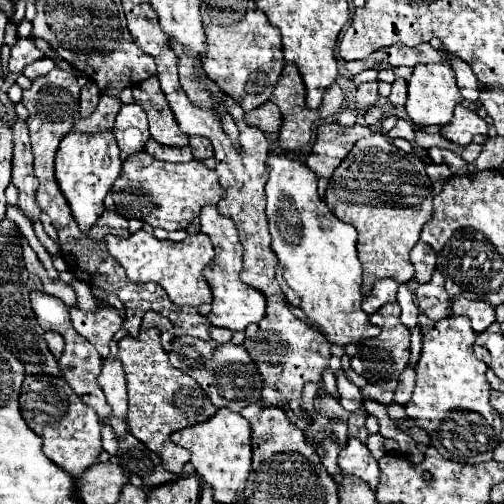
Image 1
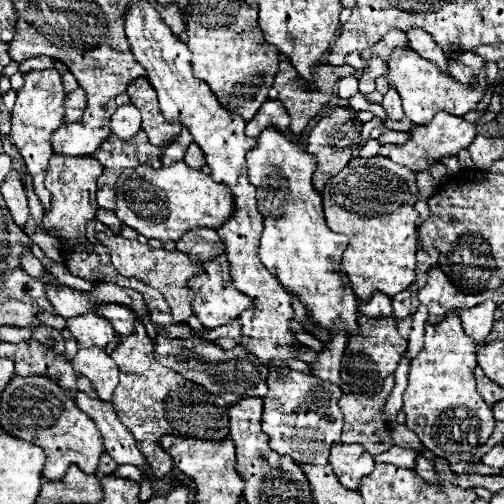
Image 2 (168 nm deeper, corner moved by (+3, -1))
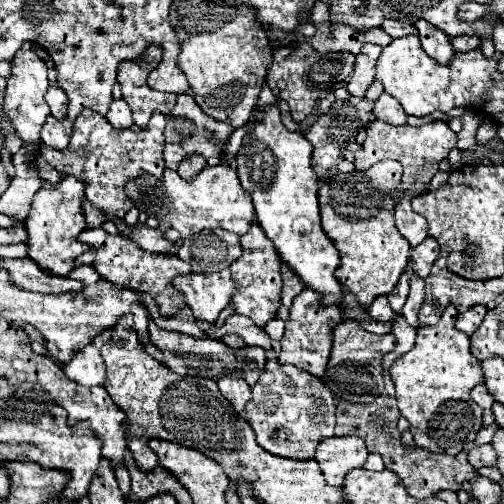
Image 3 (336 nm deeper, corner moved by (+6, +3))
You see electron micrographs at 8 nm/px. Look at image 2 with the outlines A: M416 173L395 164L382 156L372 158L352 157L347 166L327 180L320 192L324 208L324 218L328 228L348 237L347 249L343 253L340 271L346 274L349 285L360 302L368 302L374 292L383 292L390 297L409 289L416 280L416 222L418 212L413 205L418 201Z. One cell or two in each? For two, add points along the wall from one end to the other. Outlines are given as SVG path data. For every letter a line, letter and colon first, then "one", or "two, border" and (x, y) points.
A: one

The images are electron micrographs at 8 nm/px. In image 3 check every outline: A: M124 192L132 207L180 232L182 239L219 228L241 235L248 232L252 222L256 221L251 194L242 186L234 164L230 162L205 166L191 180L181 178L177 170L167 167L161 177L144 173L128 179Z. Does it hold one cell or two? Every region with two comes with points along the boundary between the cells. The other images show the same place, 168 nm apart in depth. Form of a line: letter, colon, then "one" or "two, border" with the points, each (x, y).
A: one

